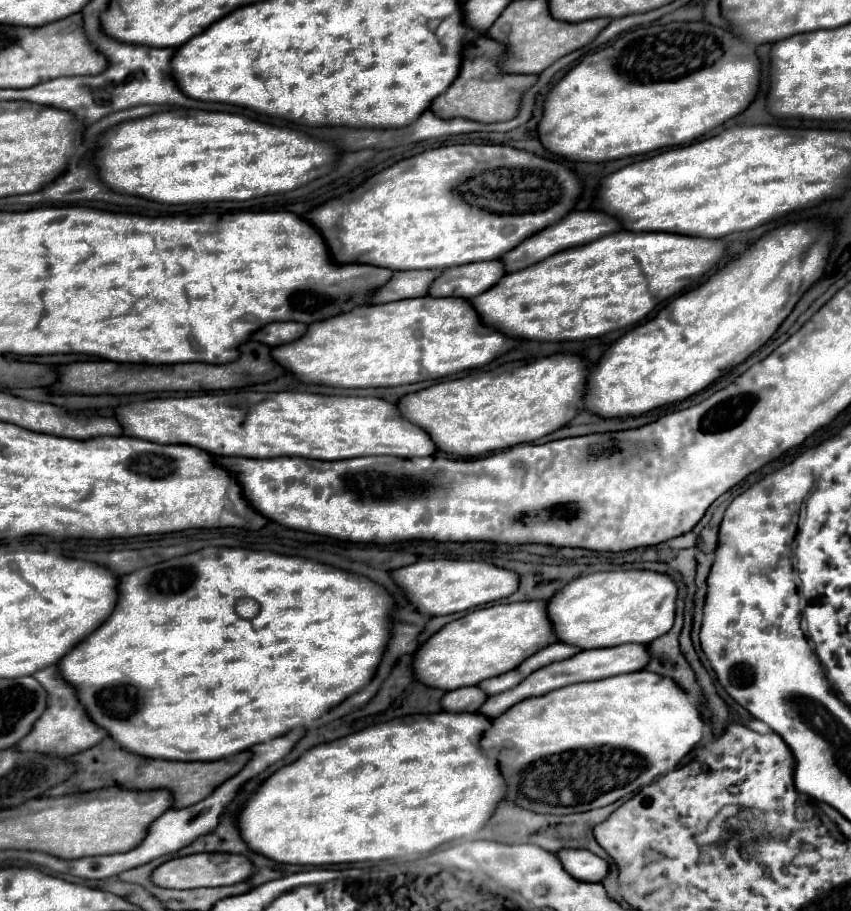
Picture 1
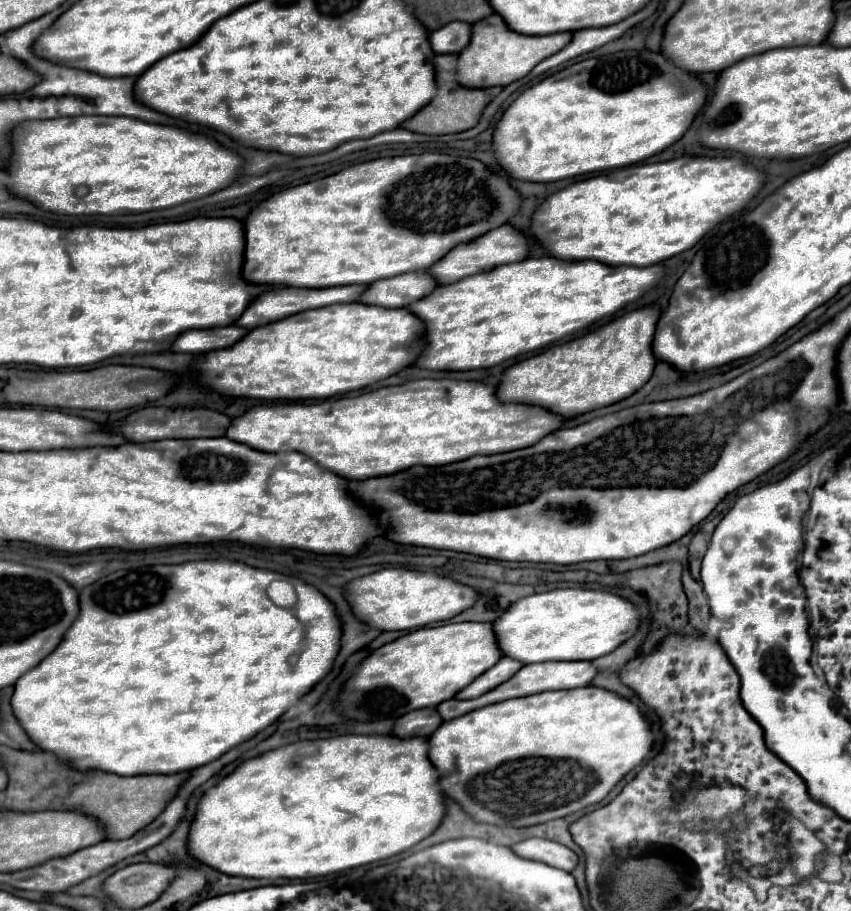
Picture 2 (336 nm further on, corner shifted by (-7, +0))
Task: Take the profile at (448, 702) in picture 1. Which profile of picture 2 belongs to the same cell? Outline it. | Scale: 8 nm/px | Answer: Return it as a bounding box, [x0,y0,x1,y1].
[393,707,443,737]

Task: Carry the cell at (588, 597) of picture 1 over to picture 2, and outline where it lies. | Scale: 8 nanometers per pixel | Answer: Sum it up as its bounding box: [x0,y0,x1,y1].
[493,587,641,663]

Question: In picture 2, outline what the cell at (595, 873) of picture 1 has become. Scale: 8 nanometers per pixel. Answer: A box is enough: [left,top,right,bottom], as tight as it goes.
[513,839,579,871]

